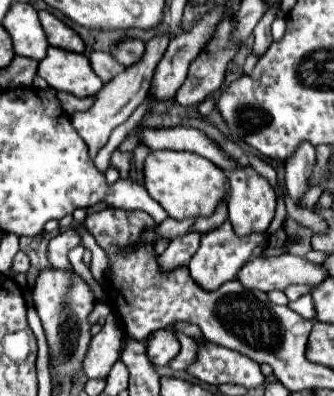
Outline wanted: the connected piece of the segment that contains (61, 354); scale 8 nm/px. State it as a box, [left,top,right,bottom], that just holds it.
[33,270,95,376]

